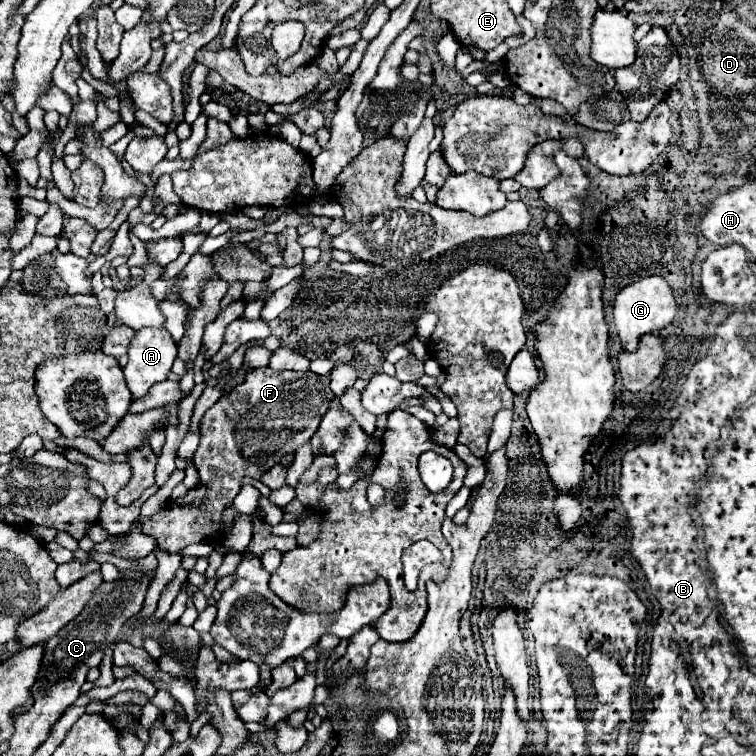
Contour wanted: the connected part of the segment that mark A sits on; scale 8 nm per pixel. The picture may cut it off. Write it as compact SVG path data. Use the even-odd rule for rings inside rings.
M140 328L128 346L124 376L134 398L144 396L152 384L166 380L178 346L164 328Z

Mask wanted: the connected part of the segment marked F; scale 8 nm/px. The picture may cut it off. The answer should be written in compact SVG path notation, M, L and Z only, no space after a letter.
M270 366L254 368L250 376L246 376L246 384L234 388L230 396L222 396L200 420L200 446L194 454L194 464L200 468L200 486L186 492L184 498L178 498L178 504L168 504L168 510L160 516L142 522L142 532L154 534L152 530L172 530L172 546L174 554L194 542L210 542L216 538L216 530L224 530L222 512L232 504L234 496L240 492L240 480L244 476L260 478L260 474L282 460L284 454L298 450L304 442L312 438L322 416L328 412L334 394L330 390L330 380L326 376L318 376L314 372L278 372Z

